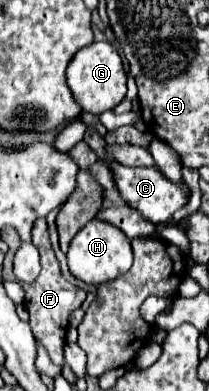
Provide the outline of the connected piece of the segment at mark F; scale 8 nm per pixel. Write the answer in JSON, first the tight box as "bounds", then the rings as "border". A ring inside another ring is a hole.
{"bounds":[25,219,86,367],"border":[[[38,219],[32,227],[32,243],[36,245],[36,249],[40,251],[40,261],[42,261],[42,271],[38,275],[38,279],[31,285],[26,286],[25,306],[30,313],[30,327],[36,339],[40,339],[44,343],[44,347],[50,353],[52,363],[64,367],[64,345],[66,345],[66,329],[68,329],[68,315],[78,309],[84,299],[86,293],[78,287],[74,287],[72,283],[68,283],[62,275],[60,275],[60,265],[54,257],[50,239],[48,239],[48,227],[46,227],[46,219]]]}

